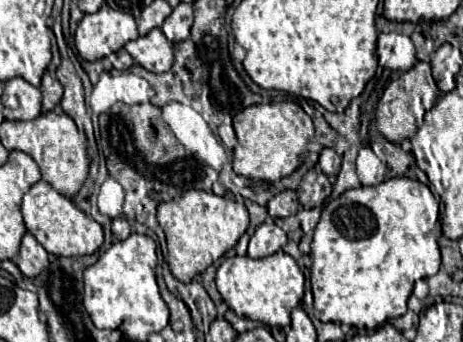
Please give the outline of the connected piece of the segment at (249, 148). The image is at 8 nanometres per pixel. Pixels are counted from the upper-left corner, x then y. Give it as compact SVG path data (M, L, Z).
M291 100L277 104L253 104L233 116L233 128L245 150L245 158L237 158L233 162L235 172L265 182L277 182L293 174L303 164L307 156L307 142L315 134L312 118Z

